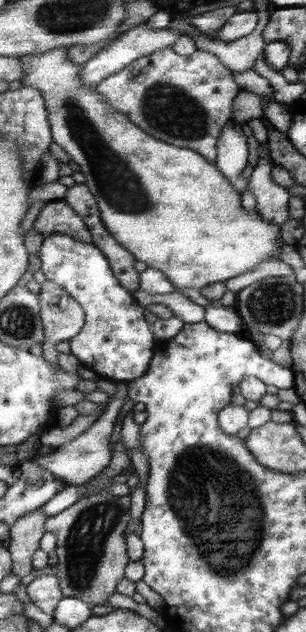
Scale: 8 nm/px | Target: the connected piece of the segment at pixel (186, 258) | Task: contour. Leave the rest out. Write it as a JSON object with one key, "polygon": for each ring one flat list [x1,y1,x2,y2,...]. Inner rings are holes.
{"polygon":[[57,47,49,49,48,51,39,54,28,54,18,56,23,73,21,77,21,85,26,87,33,87,44,96,46,101,46,108,49,111,49,121,52,125,54,133,54,143,58,144,69,156,74,163,80,166,80,173,84,174,86,178,85,185,90,189,94,199,100,205,101,218,104,220,105,227,108,228,110,235,118,241,128,252,132,252,137,261,146,263,148,268,154,268,166,274,166,277,174,284,176,290,184,287,192,287,200,289,205,285,224,282,227,279,232,279,237,275,246,273,252,269,257,263,264,259,272,259,272,257,279,257,282,253,284,244,282,244,282,236,280,235,280,225,273,223,266,223,265,219,257,212,256,209,244,210,241,206,241,193,230,184,230,181,222,175,220,169,216,164,211,164,200,152,182,147,174,147,164,141,154,139,154,136,148,135,142,131,141,127,132,123,126,115,116,113,114,108,104,103,103,97,97,93,97,85,89,86,81,80,81,66,73,62,69,58,69,47]]}

